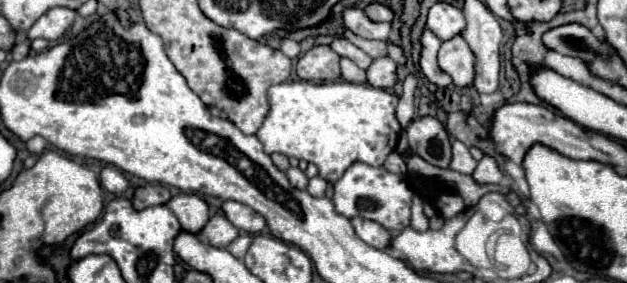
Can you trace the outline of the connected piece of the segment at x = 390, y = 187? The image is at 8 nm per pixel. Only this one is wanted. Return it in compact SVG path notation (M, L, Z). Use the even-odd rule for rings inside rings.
M356 162L334 184L332 202L336 206L336 212L346 218L360 216L360 218L374 220L374 222L382 224L386 230L398 232L410 224L412 196L414 196L414 186L406 176L392 174L386 168L374 168L364 162Z

